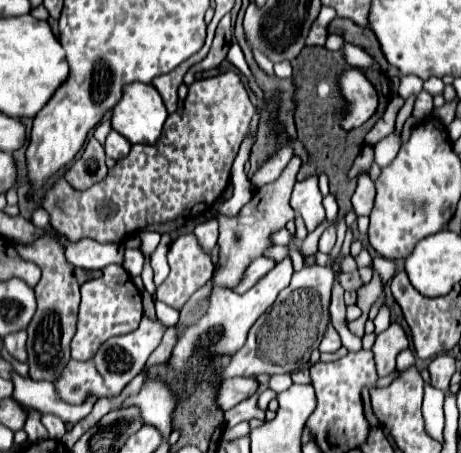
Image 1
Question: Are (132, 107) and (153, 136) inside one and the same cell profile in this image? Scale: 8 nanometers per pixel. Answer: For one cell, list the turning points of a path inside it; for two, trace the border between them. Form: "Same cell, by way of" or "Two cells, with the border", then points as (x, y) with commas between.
Same cell, by way of (141, 122)

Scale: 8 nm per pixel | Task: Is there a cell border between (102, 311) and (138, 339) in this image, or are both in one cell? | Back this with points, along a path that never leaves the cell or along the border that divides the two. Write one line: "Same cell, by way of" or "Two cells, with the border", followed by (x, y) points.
Two cells, with the border (72, 359), (83, 362), (91, 360), (107, 340), (117, 336), (124, 336), (136, 330), (144, 316)

